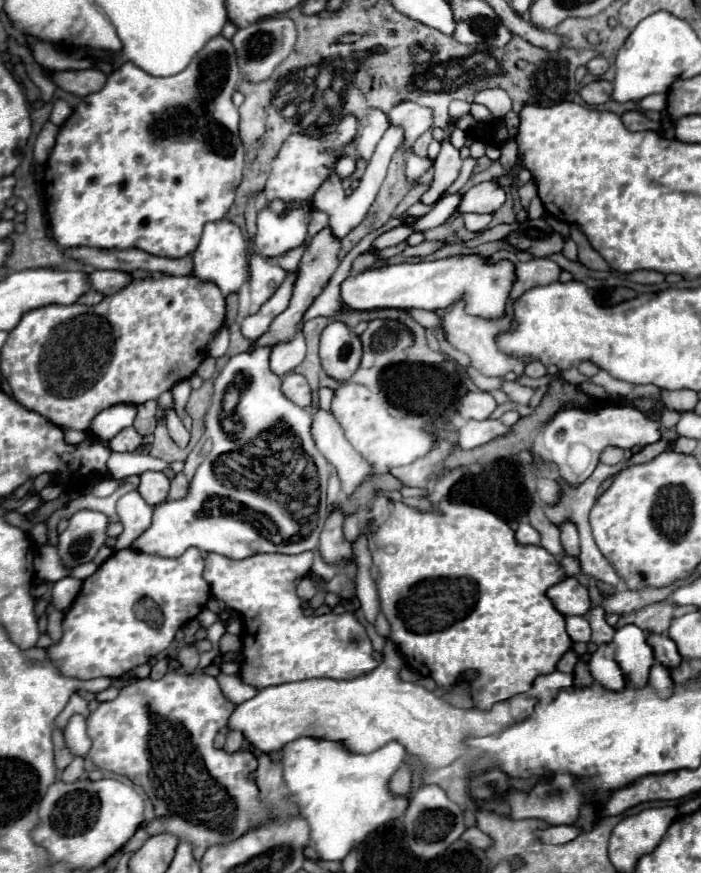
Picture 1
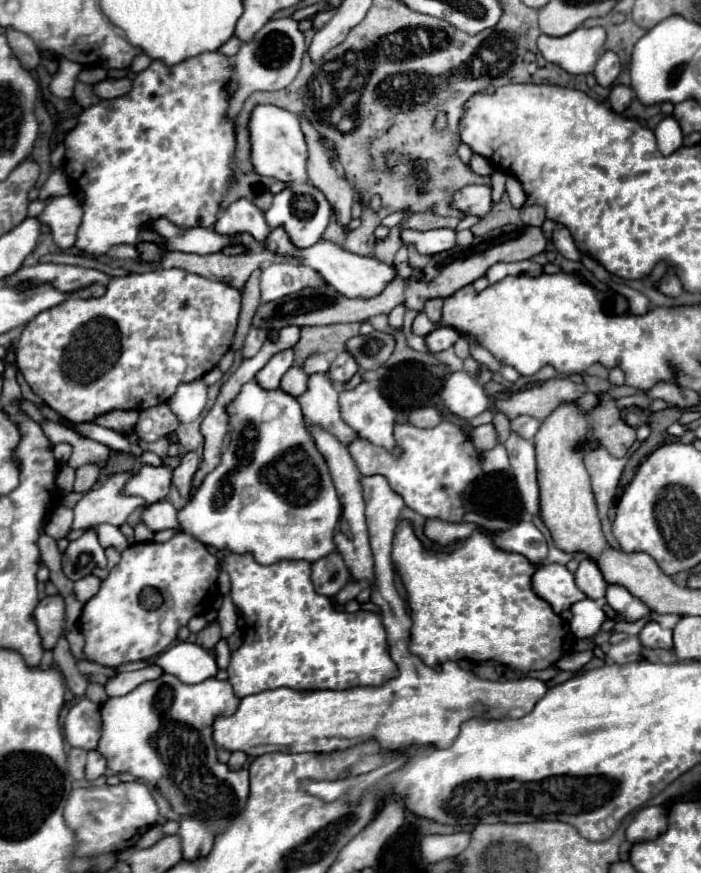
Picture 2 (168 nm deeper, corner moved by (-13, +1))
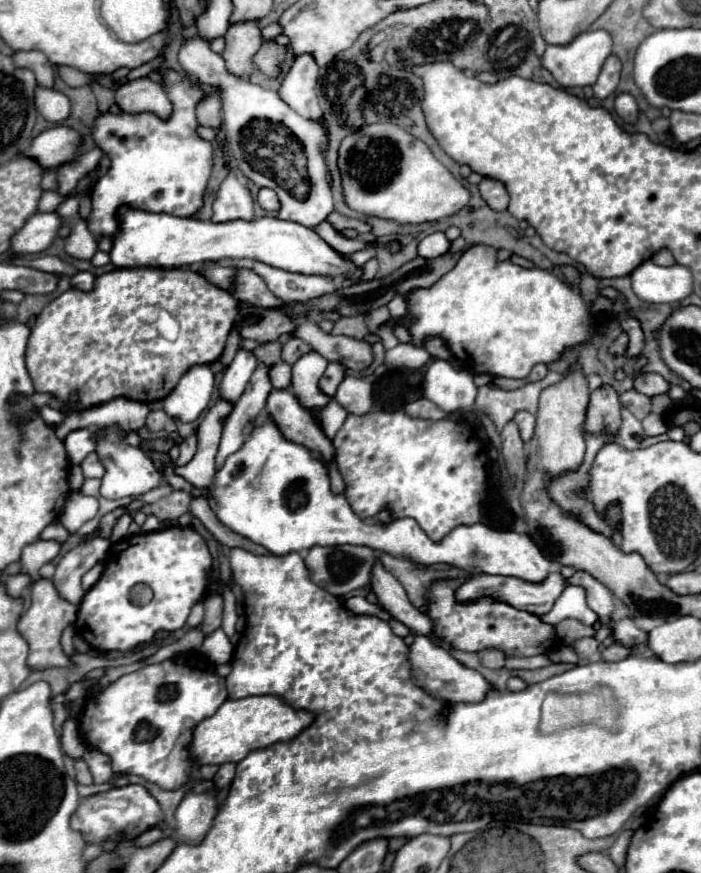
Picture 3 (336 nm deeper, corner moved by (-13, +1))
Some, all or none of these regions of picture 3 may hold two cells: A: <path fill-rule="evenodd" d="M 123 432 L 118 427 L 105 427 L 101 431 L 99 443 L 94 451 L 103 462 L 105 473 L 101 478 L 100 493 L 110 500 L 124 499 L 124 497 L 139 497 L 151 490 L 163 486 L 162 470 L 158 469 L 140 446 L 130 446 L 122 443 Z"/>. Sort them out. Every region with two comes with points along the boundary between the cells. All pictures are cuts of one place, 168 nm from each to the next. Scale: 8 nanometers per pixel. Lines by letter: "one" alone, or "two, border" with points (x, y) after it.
A: one

